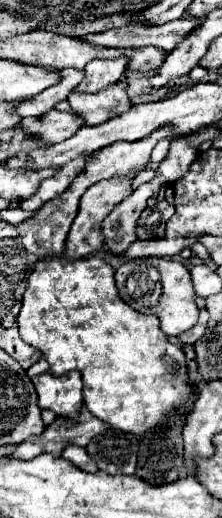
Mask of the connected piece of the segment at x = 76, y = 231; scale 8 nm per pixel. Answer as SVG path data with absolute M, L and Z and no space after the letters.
M126 176L126 178L110 178L110 180L100 180L96 184L92 184L92 188L88 188L88 192L84 192L82 200L80 200L80 210L78 216L70 228L68 234L68 242L66 242L66 250L64 256L68 258L84 258L90 256L94 252L98 252L104 244L104 240L100 240L100 224L102 220L112 212L112 208L116 204L120 204L126 196L132 194L132 180L134 176Z

